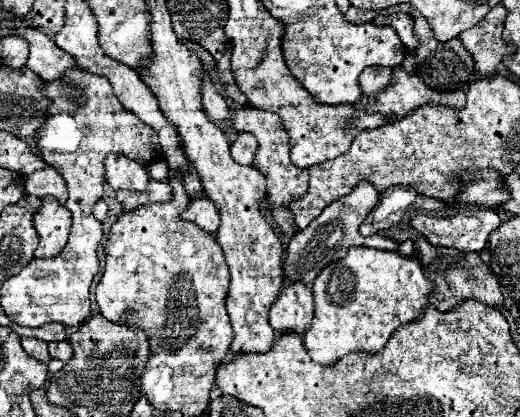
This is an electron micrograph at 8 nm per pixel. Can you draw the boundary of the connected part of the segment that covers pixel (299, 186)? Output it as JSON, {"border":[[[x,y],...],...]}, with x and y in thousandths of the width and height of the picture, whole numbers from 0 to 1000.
{"border":[[[465,259],[450,273],[446,283],[446,297],[458,317],[481,317],[492,326],[496,336],[496,365],[492,365],[492,379],[488,379],[488,393],[515,432],[515,489],[523,494],[523,518],[527,528],[535,532],[535,547],[562,566],[565,552],[569,552],[569,537],[562,528],[562,513],[554,504],[554,489],[581,470],[588,456],[592,456],[592,408],[581,408],[581,403],[569,403],[562,388],[558,388],[558,350],[554,350],[554,321],[550,312],[542,307],[542,293],[538,293],[538,278],[523,273],[523,269],[512,269],[512,264],[492,264],[492,259]]]}

